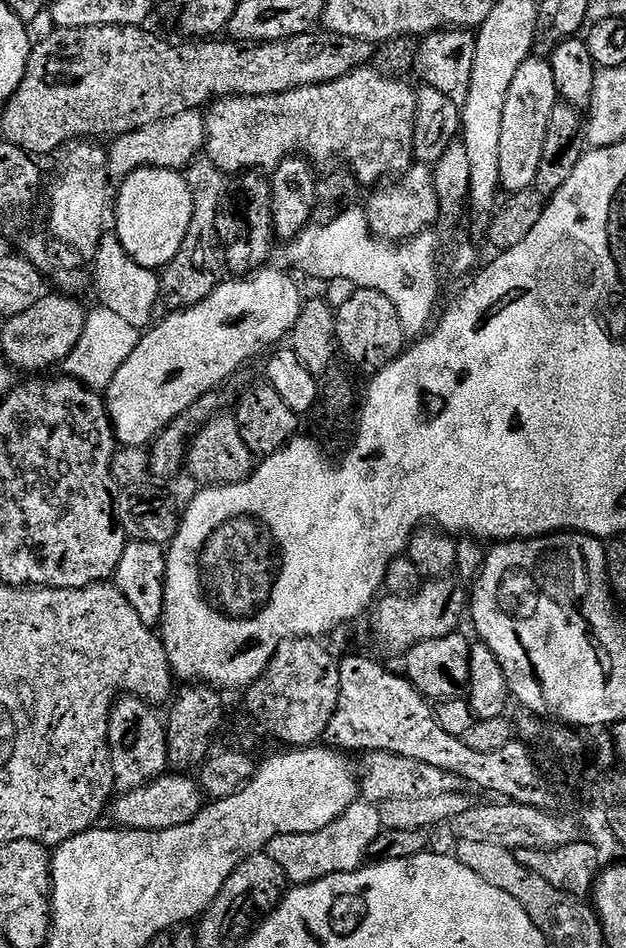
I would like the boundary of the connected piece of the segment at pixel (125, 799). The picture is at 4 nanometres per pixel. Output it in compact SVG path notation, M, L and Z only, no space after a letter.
M165 774L157 776L149 784L115 797L110 808L112 816L121 829L146 830L149 834L159 834L162 830L182 826L193 820L206 807L206 796L201 786L188 774Z

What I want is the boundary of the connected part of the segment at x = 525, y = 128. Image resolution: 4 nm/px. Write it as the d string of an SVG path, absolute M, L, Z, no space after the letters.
M532 54L518 66L510 88L506 90L506 104L502 106L501 137L498 138L498 174L501 189L505 193L524 192L536 184L536 175L539 174L543 162L547 124L557 106L558 97L551 63Z

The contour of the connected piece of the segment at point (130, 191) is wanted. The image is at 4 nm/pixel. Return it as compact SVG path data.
M139 168L128 176L132 184L118 188L124 196L124 224L114 224L114 234L138 266L163 270L178 254L190 229L194 206L188 181L171 168Z

